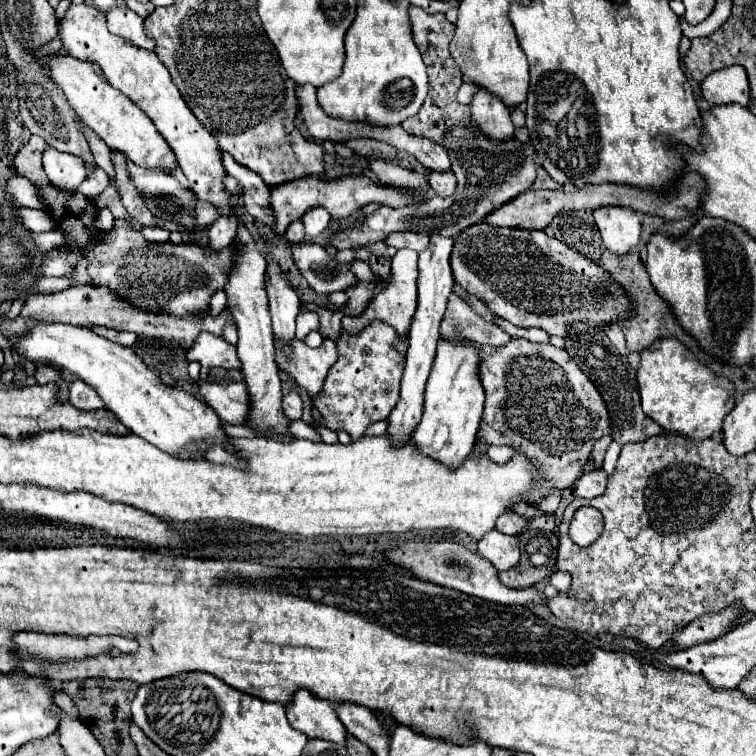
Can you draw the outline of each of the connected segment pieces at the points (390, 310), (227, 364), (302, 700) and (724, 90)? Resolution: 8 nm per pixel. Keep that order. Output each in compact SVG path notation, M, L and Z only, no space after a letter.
M400 249L394 257L392 257L392 277L388 281L388 285L372 299L372 303L368 305L368 309L358 315L358 317L344 317L344 325L348 319L348 333L350 335L358 335L364 327L368 327L372 321L384 321L390 327L394 327L398 339L406 339L412 317L416 313L416 277L418 277L418 269L416 269L416 261L418 261L418 253L412 249Z
M210 333L198 335L194 347L186 353L188 361L202 363L202 377L208 375L210 367L224 367L224 369L240 369L242 363L236 353L236 345L226 343L226 339Z
M298 689L294 699L286 705L286 715L288 723L308 737L320 737L344 745L346 727L336 717L334 703L326 703L316 695Z
M734 65L710 73L702 83L702 95L712 105L740 103L746 107L750 101L750 87L744 67Z

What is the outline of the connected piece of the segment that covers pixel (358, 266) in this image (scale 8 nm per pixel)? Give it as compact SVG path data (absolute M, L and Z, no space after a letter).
M360 259L350 261L350 267L352 267L354 275L358 275L358 281L376 281L376 283L380 281L380 277L376 277L376 275L370 271L368 263L364 263L364 261L360 261Z

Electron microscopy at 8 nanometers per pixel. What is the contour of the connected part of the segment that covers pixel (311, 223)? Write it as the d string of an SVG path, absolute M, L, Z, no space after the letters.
M312 207L302 215L302 223L308 237L318 237L330 223L330 213L324 207Z

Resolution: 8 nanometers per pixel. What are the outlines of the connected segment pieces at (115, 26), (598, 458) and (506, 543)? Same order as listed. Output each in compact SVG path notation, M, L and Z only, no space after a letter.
M114 7L106 13L108 19L108 29L114 35L120 35L124 39L128 39L130 43L144 47L144 49L154 49L154 41L146 37L144 33L144 19L138 17L132 9L128 7Z
M606 435L604 439L598 439L596 443L594 443L594 449L592 449L592 459L594 459L594 463L596 463L596 469L600 469L602 467L602 459L604 459L604 453L606 453L606 447L610 445L610 435Z
M492 529L478 541L478 553L490 559L498 571L506 571L520 559L520 541L516 535L506 535Z

